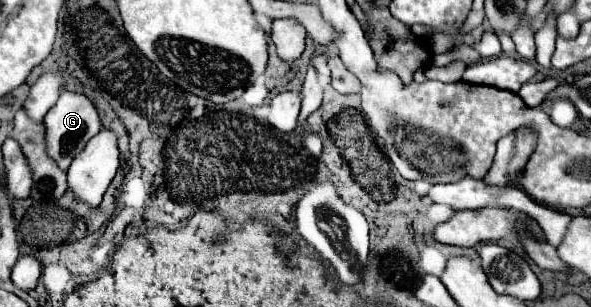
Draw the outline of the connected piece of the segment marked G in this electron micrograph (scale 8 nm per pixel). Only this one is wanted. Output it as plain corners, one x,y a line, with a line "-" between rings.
63,91
57,105
51,107
51,111
45,115
45,127
47,127
45,143
49,155
59,163
59,167
67,169
73,157
85,147
85,143
101,131
101,121
95,105
85,95
75,91

